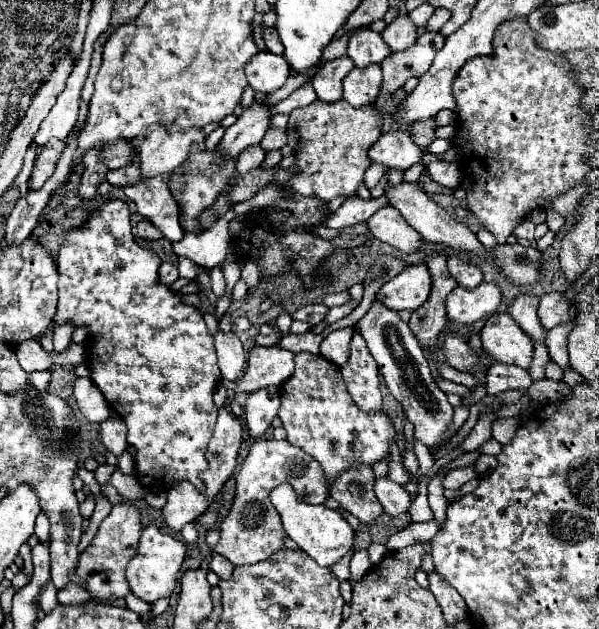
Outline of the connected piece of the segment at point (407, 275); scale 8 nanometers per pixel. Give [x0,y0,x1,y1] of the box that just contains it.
[376,264,430,310]

